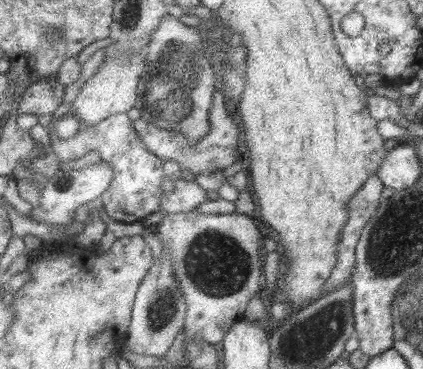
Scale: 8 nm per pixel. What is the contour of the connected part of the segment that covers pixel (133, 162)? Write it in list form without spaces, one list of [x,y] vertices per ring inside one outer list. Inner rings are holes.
[[[120,113],[98,125],[81,124],[78,133],[72,139],[59,140],[53,137],[50,150],[61,164],[80,159],[91,151],[98,151],[101,158],[111,163],[115,170],[112,185],[100,197],[106,212],[112,220],[133,224],[142,222],[148,215],[160,211],[164,196],[167,195],[162,190],[162,183],[168,180],[164,175],[166,161],[147,148],[141,142],[129,113]]]

